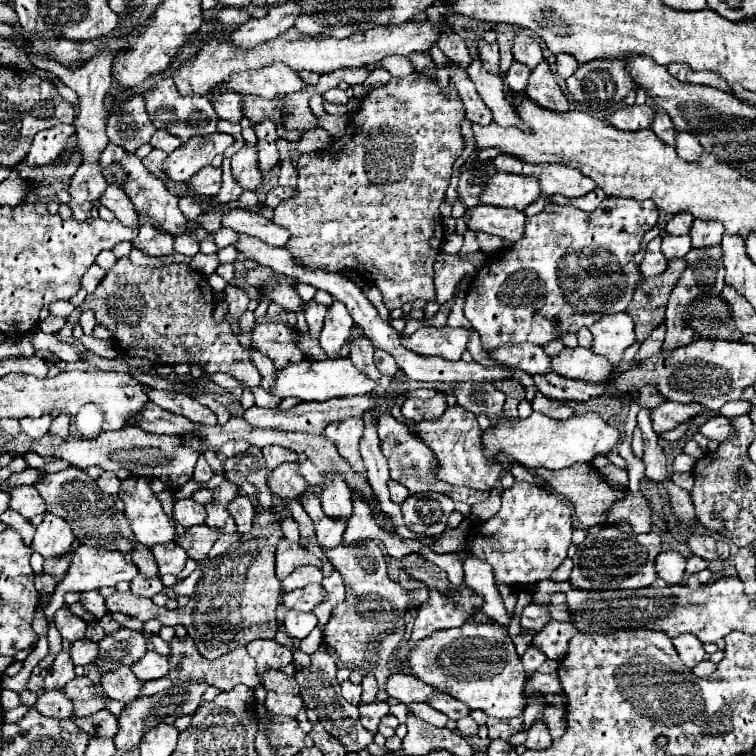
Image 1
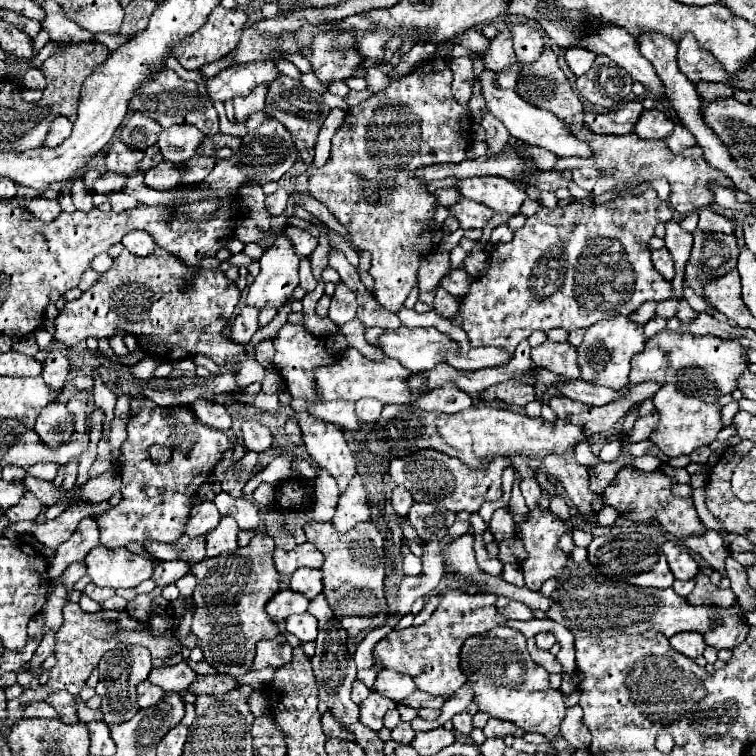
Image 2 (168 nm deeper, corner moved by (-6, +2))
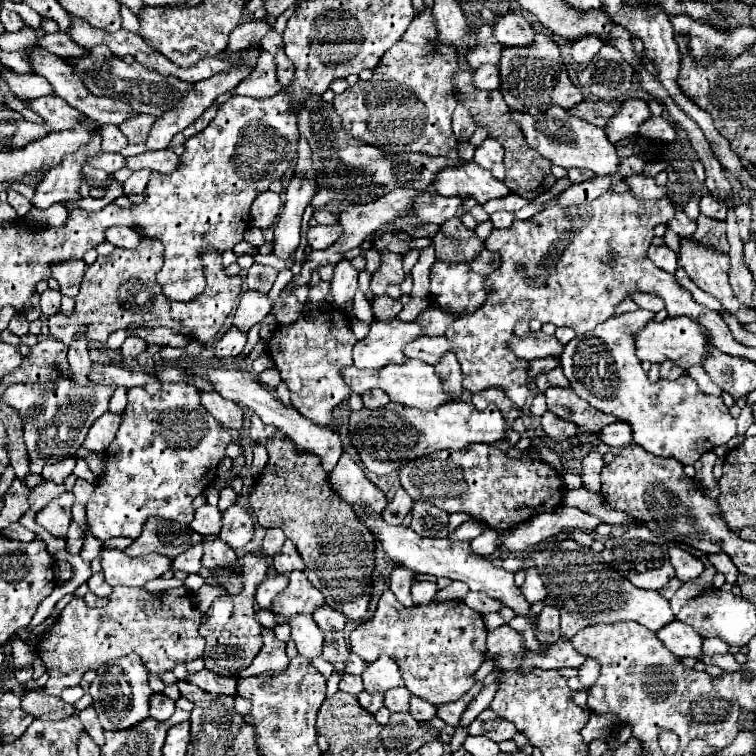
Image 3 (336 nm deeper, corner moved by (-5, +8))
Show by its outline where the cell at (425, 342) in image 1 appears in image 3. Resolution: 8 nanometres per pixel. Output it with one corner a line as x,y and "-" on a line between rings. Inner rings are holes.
398,318
390,322
374,320
368,336
354,344
354,354
352,354
354,366
382,368
388,362
404,364
406,362
404,348
424,332
426,328
416,320
414,322
402,322

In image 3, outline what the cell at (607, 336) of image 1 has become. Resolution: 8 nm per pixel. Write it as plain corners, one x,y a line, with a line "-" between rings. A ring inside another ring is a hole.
636,310
612,316
594,330
576,336
564,346
560,366
572,384
572,390
590,402
590,406
618,416
632,424
634,442
656,456
670,456
682,464
694,464
700,456
736,436
736,420
730,416
722,398
704,394
688,376
678,380
658,380
650,384
640,360
634,354
634,340
640,328
654,318
654,312

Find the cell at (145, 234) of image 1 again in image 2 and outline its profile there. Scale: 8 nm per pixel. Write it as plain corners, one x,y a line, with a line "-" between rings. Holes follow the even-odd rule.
131,232
121,240
121,244
125,244
125,248
137,256
147,256
155,248
155,240
147,232

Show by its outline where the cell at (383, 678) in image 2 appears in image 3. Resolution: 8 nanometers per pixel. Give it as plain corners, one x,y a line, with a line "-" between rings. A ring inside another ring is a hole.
380,656
376,662
368,664
368,668
362,672
362,680
364,680
366,692
370,694
376,694
376,692
384,694
390,688
404,684
398,664
394,664
390,656

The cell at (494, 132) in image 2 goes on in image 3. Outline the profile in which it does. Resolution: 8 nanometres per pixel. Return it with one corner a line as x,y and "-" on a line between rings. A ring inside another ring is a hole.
488,136
478,148
476,148
476,154
474,154
474,162
486,170
492,172
494,178
498,180
504,180
504,168
502,168
502,158
504,158
504,148
502,144

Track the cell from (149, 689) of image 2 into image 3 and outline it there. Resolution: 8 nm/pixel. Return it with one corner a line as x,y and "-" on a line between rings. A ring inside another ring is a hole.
152,694
150,696
150,716
154,716
156,720
168,720
174,714
176,706
174,700
170,700
164,694

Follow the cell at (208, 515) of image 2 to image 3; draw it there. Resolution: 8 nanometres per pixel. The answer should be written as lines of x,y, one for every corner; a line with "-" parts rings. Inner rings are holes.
210,504
200,506
194,512
194,520
190,524
190,528
194,532
200,532
202,536
218,534
220,532
220,526
222,526
222,514
220,514
220,510
216,506
210,506

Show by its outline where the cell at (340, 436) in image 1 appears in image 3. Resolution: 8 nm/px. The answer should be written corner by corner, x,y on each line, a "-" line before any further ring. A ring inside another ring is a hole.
368,390
368,392
362,394
362,400
364,400
364,406
368,410
376,410
376,408
386,406
390,402
390,398
386,396
386,392
382,392
382,390

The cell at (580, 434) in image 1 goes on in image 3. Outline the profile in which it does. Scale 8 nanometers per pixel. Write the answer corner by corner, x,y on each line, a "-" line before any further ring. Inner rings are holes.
388,402
378,410
360,408
350,414
350,440
358,450
364,466
382,476
396,472
408,460
426,456
438,450
462,450
468,444
484,442
494,444
506,438
506,420
496,404
486,410
476,410
468,402
446,402
436,410
418,410
402,406
398,402

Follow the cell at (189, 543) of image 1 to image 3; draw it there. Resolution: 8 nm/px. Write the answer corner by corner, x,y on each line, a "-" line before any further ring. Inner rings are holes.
146,520
142,534
126,548
130,556
144,556
150,552
164,554
168,558
176,558
178,554
190,550
192,546
200,544
202,536
190,528
176,528
168,520

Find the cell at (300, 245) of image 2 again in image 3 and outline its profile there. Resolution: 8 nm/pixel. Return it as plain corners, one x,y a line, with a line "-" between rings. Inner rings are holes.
314,226
314,228
308,228
306,230
306,240
308,240
308,246
312,250
324,250
328,246
332,246
342,234
342,226

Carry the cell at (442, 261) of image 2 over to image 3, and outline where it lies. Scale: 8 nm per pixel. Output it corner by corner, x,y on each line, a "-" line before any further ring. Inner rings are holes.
448,220
432,238
436,246
436,262
468,262
484,244
460,220

